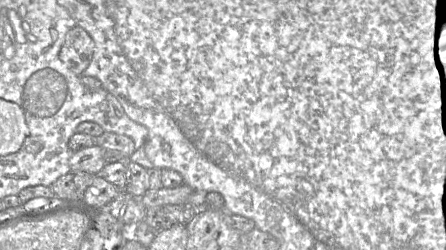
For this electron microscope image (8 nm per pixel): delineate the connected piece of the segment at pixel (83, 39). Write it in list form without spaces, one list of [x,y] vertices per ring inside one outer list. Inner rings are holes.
[[[75,25],[66,34],[59,59],[75,75],[82,75],[92,60],[94,42],[80,26]]]

